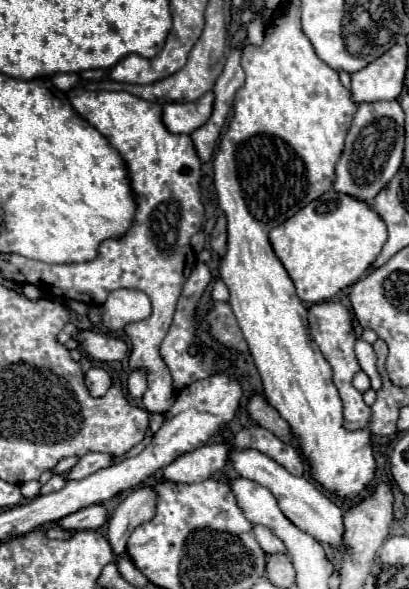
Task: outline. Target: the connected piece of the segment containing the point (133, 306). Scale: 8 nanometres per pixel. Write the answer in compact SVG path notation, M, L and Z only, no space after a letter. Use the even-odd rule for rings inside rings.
M117 289L111 291L105 305L101 305L103 325L107 329L123 329L131 321L141 321L151 315L151 303L139 289Z

